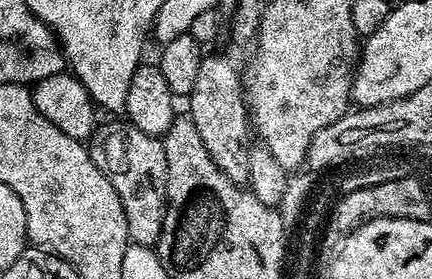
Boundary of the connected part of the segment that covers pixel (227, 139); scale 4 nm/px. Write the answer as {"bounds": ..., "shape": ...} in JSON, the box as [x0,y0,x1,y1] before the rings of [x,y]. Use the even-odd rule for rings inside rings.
{"bounds":[188,54,252,184],"shape":[[[205,54],[200,63],[199,74],[196,76],[192,93],[188,96],[188,103],[190,103],[188,117],[199,130],[200,139],[217,167],[233,183],[247,184],[252,129],[241,73],[239,75],[235,65],[228,58]]]}

